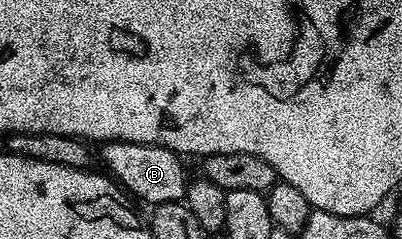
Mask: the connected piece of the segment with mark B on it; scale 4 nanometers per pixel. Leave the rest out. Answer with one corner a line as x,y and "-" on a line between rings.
109,141
102,146
102,149
104,165
102,168
130,196
132,193
133,196
148,201
148,206
151,207
183,201
186,198
189,175
183,170
184,158
180,154
163,145
146,145
128,141

